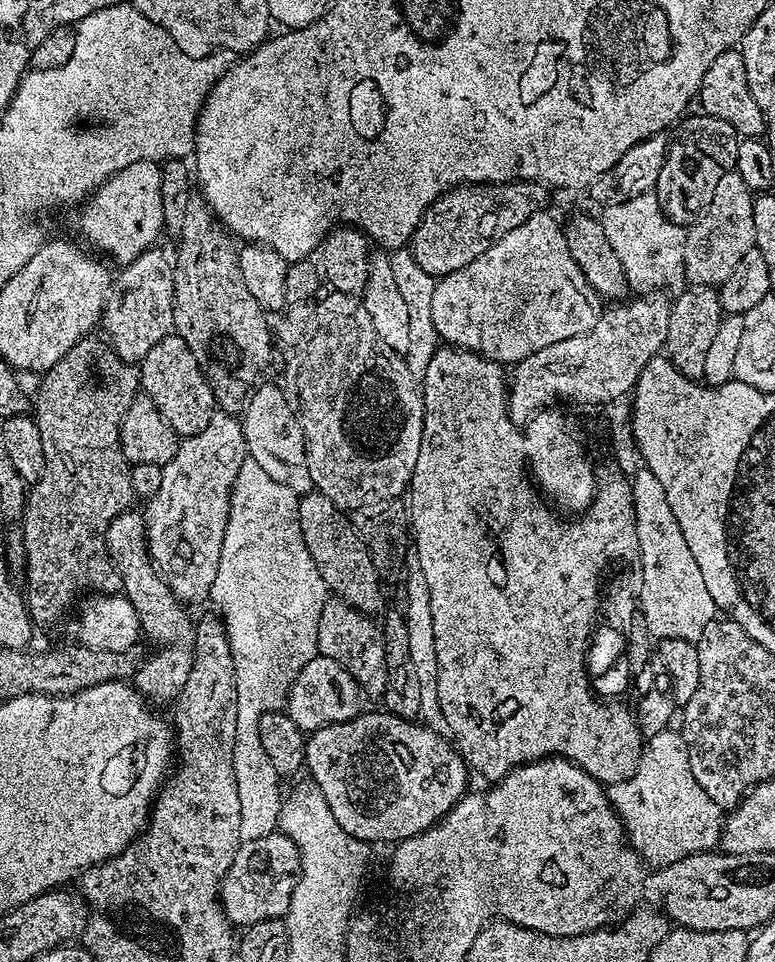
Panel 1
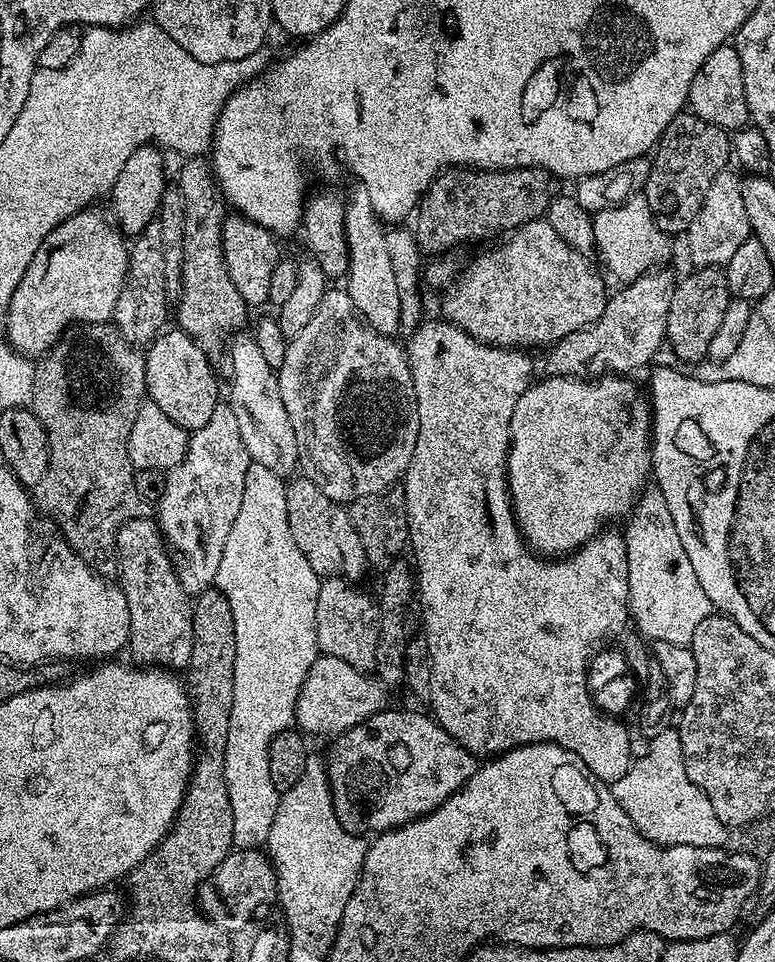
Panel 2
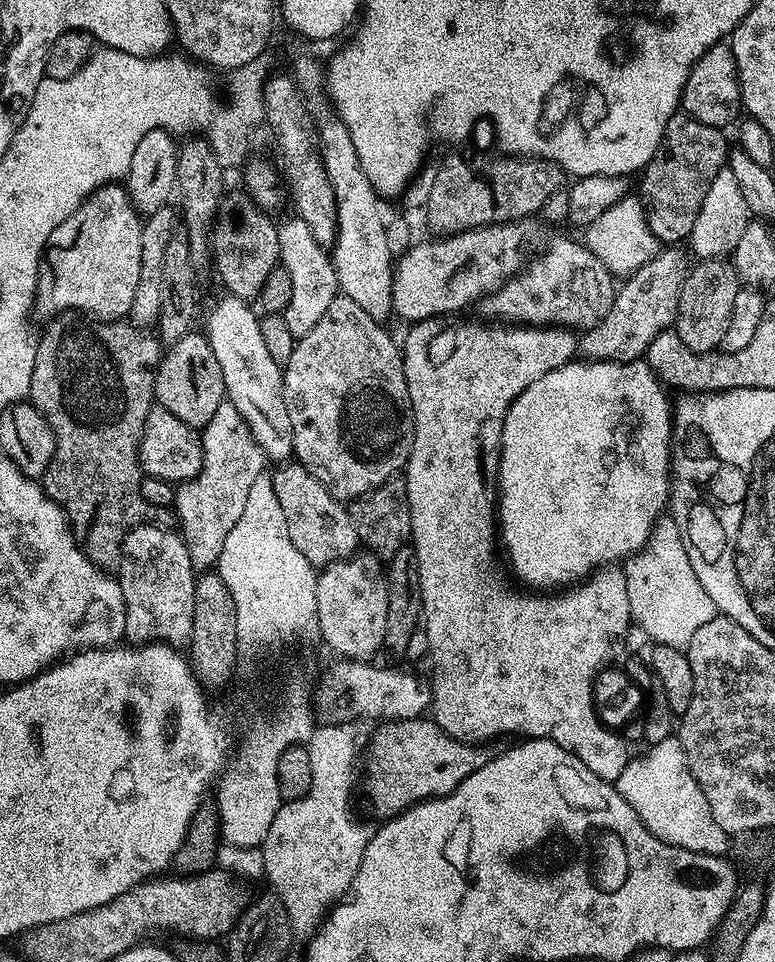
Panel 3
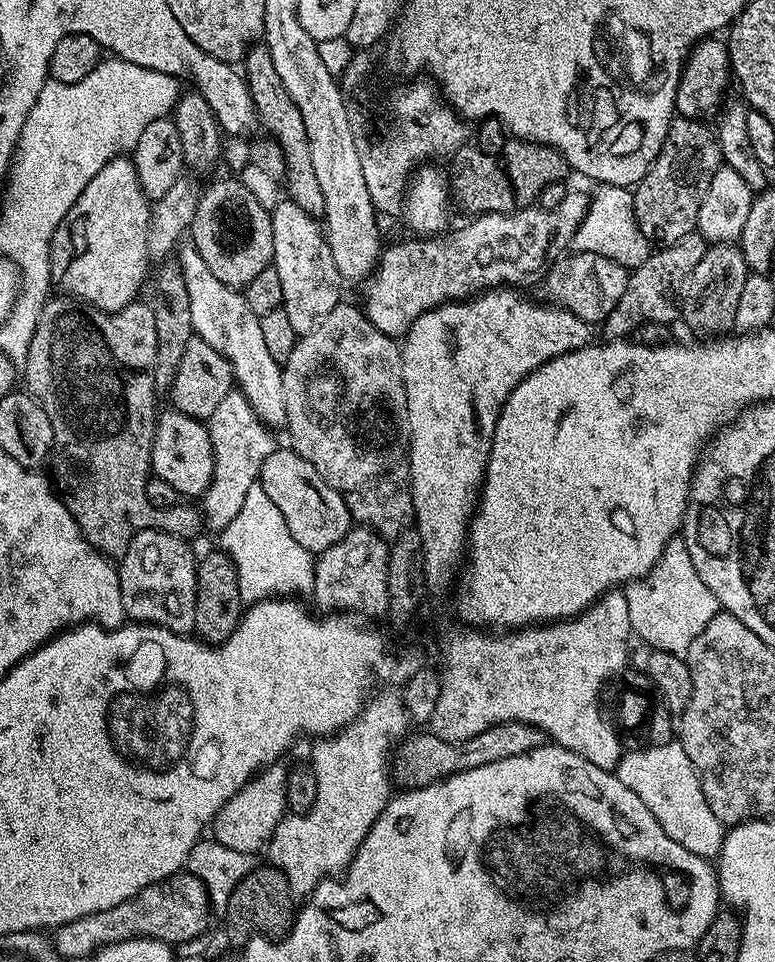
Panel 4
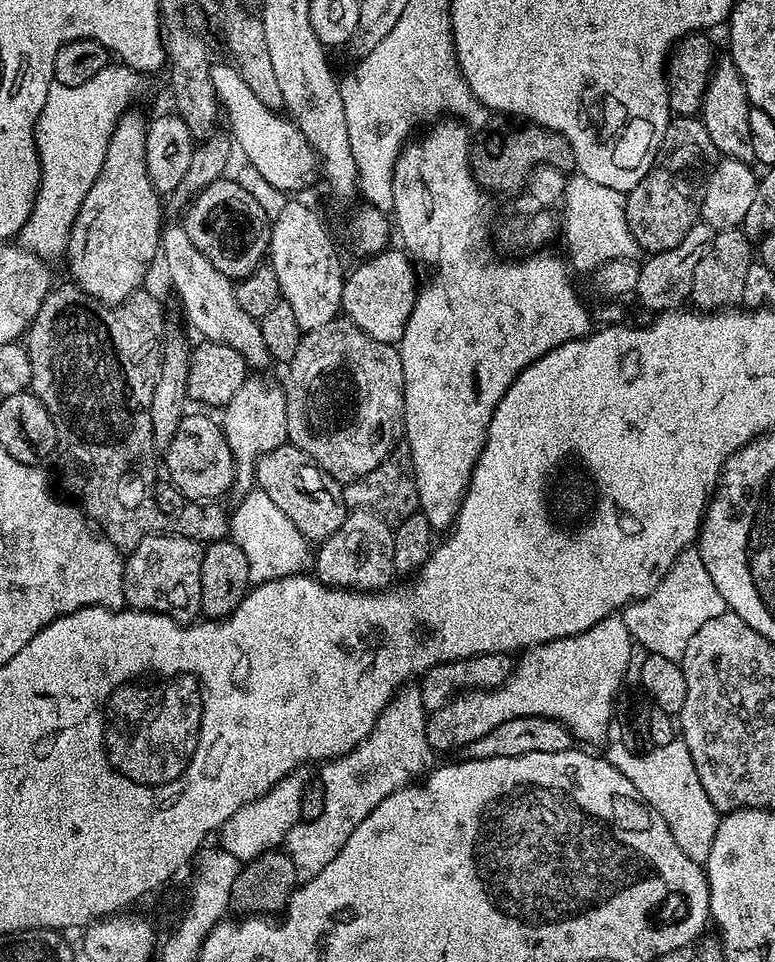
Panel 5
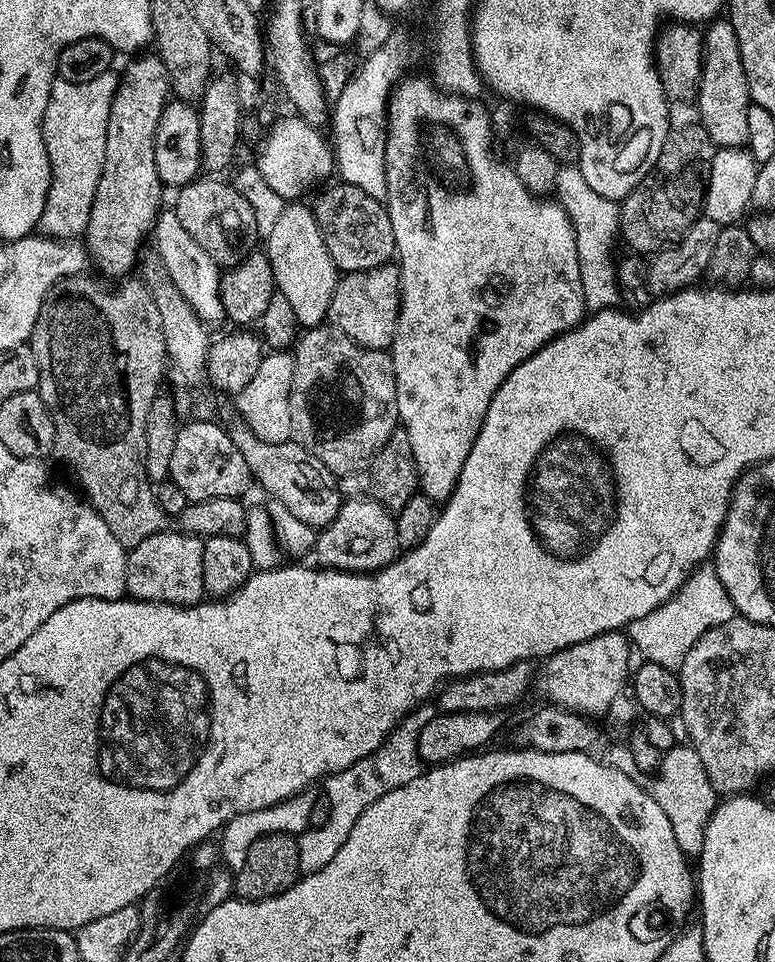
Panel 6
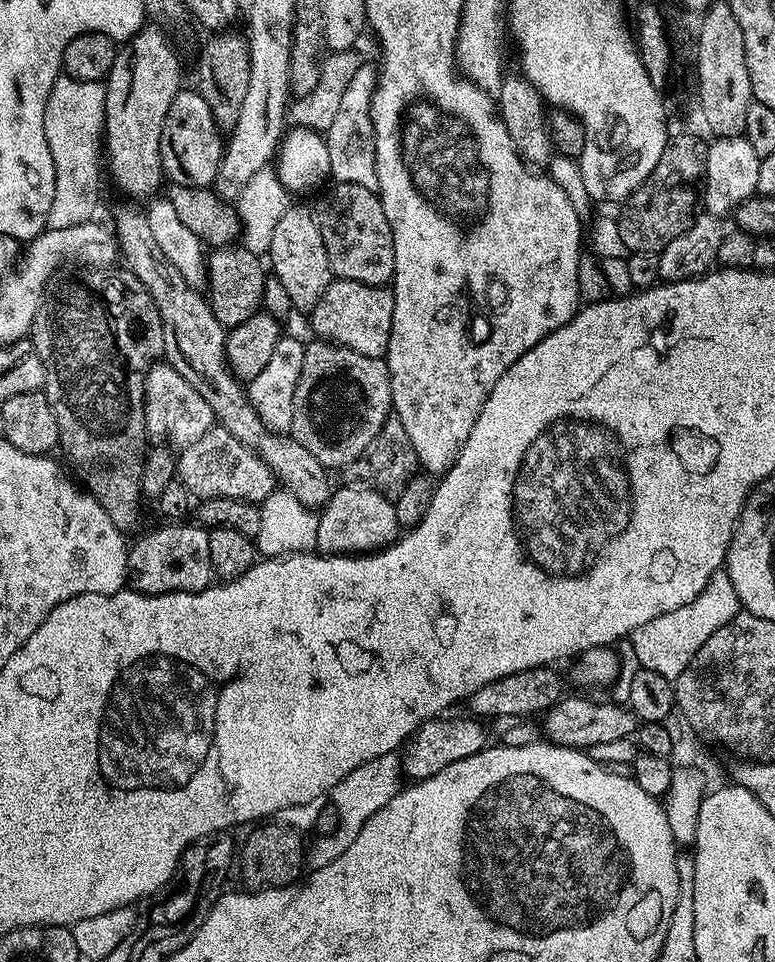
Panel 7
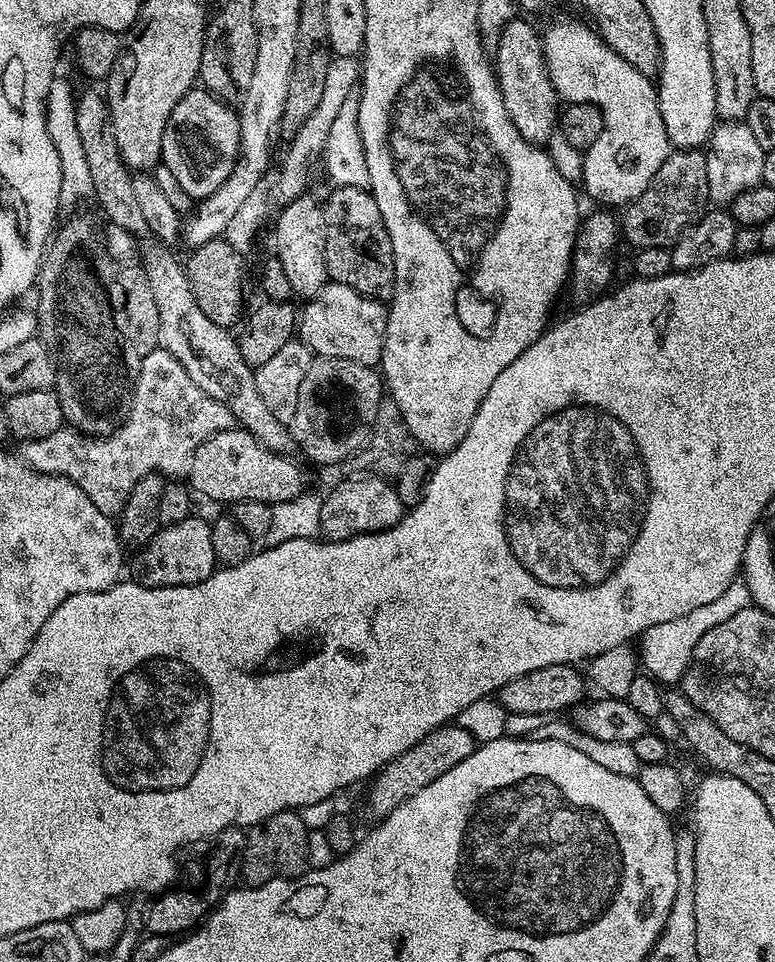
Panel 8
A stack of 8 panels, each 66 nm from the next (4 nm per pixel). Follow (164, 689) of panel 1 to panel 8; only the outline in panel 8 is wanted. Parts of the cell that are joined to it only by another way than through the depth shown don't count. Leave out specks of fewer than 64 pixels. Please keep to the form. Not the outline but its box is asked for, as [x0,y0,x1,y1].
[131,514,218,588]

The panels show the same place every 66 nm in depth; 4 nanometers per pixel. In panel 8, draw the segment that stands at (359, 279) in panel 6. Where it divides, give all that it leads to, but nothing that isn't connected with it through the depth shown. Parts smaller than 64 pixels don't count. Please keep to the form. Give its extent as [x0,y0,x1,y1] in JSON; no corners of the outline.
[298,282,388,368]

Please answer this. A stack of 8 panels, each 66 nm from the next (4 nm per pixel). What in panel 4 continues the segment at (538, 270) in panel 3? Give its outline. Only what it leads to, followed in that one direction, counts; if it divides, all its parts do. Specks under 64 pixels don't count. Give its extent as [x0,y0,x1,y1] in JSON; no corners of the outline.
[543,251,630,326]

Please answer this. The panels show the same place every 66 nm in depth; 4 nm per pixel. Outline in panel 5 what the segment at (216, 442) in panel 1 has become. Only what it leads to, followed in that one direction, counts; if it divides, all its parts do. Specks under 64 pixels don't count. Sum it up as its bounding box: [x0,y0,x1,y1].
[222,378,288,497]

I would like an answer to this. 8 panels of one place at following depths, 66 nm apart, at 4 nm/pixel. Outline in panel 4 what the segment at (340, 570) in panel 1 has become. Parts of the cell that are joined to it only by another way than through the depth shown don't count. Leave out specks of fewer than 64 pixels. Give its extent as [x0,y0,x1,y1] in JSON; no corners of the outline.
[258,447,354,554]

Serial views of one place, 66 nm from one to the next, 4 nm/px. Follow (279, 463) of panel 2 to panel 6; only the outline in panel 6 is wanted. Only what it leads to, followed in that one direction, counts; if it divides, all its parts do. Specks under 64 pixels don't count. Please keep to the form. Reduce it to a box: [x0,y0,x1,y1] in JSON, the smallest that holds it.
[150,210,226,326]

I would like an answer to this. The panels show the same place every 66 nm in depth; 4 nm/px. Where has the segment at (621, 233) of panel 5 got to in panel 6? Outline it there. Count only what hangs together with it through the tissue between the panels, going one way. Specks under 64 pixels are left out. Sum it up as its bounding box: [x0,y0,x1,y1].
[554,166,622,314]

